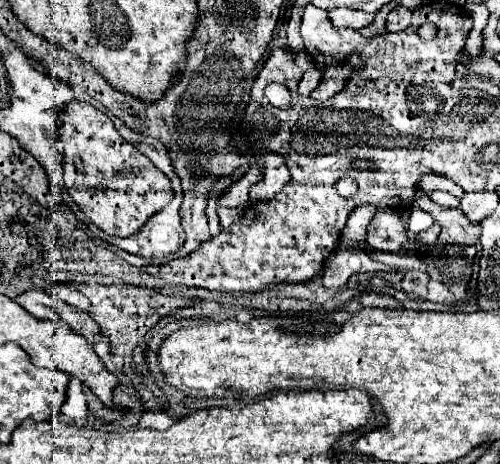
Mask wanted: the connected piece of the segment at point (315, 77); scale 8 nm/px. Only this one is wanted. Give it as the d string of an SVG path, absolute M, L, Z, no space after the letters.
M309 68L305 74L303 74L303 78L301 78L301 82L299 82L299 94L303 94L303 96L309 96L311 94L311 90L317 86L321 82L321 70L319 68Z

